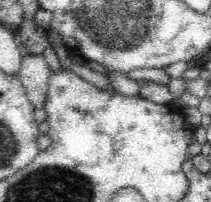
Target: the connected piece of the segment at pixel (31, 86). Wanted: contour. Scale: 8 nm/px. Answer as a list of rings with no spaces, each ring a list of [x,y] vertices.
[[[27,53],[22,57],[21,70],[16,76],[24,86],[34,108],[44,108],[51,74],[43,55]]]

